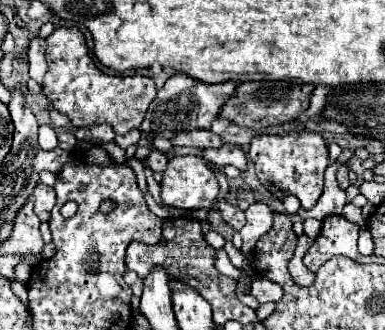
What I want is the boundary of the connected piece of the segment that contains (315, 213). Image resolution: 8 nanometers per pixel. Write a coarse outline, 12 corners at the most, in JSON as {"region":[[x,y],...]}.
{"region":[[336,161],[324,173],[324,188],[319,202],[299,214],[307,218],[327,218],[341,214],[347,198],[333,183],[346,163]]}

